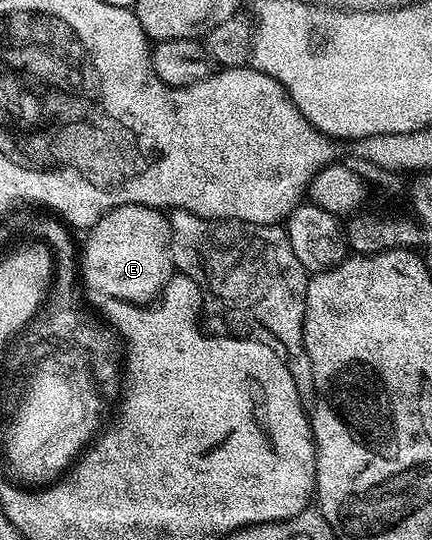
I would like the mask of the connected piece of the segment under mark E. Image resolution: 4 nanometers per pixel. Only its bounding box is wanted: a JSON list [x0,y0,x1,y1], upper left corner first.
[79,204,174,305]

